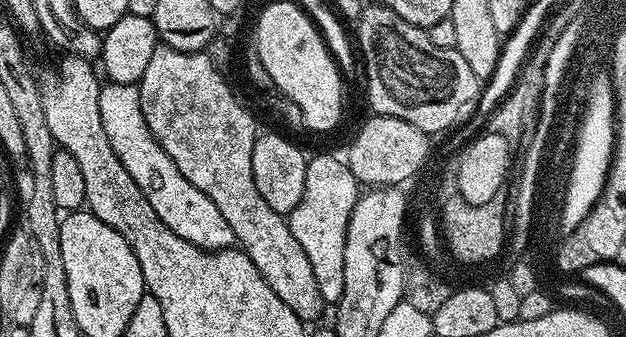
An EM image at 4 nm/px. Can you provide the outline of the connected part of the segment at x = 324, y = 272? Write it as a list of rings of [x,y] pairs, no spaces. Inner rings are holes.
[[[312,155],[307,162],[305,170],[305,194],[301,194],[301,202],[297,202],[295,209],[289,214],[289,223],[293,230],[293,238],[297,238],[297,242],[301,242],[301,250],[305,250],[306,256],[309,258],[310,264],[313,266],[313,275],[317,278],[317,290],[321,290],[321,298],[324,305],[335,306],[342,298],[342,290],[345,287],[345,242],[347,227],[350,222],[350,215],[353,214],[354,204],[357,203],[361,195],[361,185],[355,176],[349,170],[346,159],[335,156],[314,156]]]

